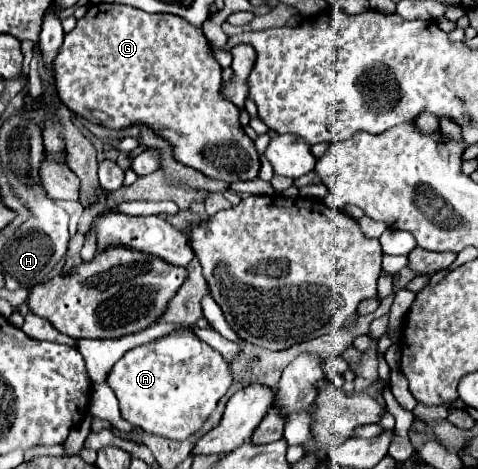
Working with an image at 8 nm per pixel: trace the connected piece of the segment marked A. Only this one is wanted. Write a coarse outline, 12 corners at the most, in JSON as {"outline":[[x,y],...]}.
{"outline":[[192,331],[130,349],[106,377],[146,433],[196,433],[232,381]]}

